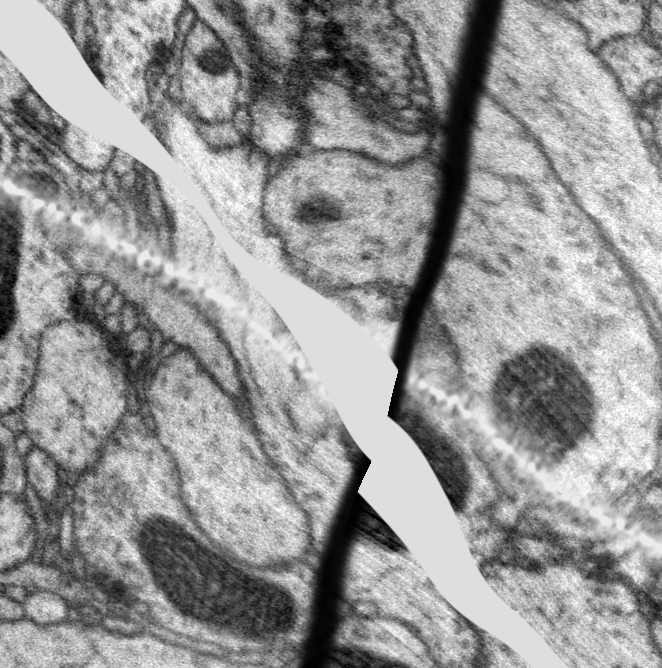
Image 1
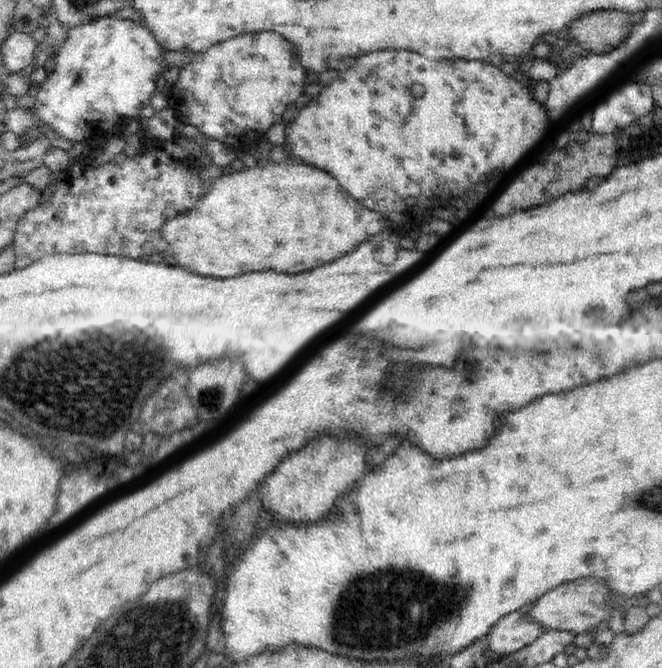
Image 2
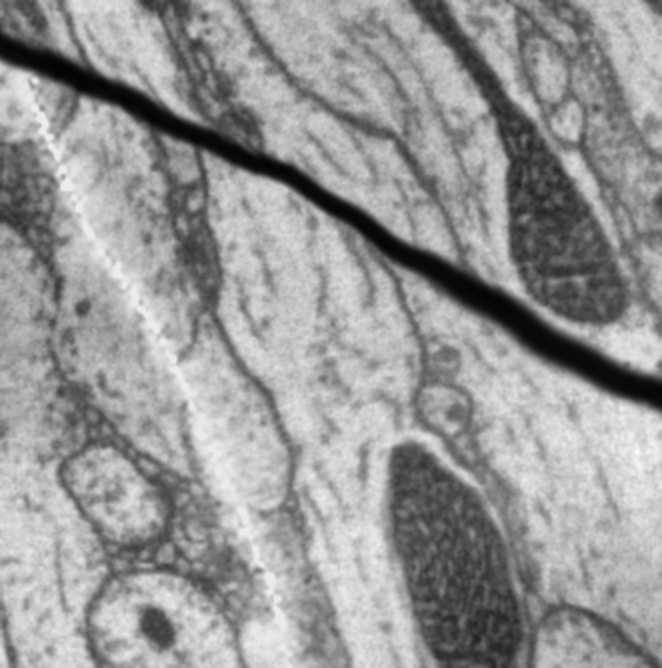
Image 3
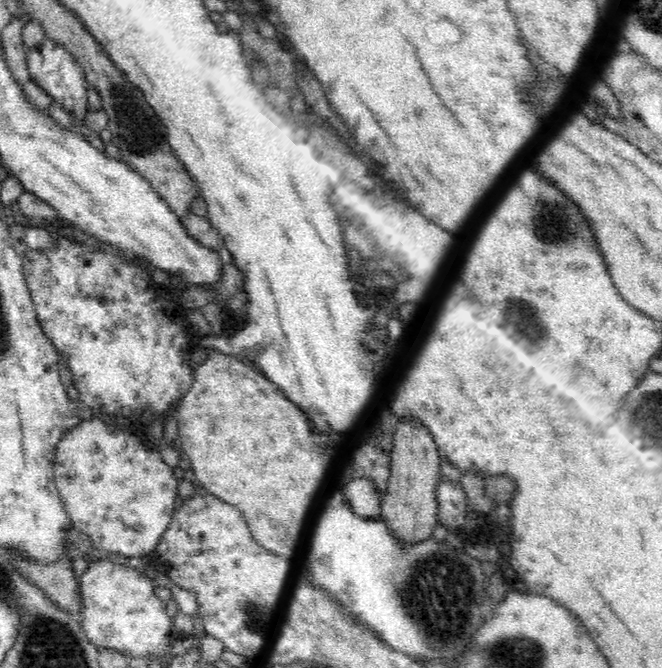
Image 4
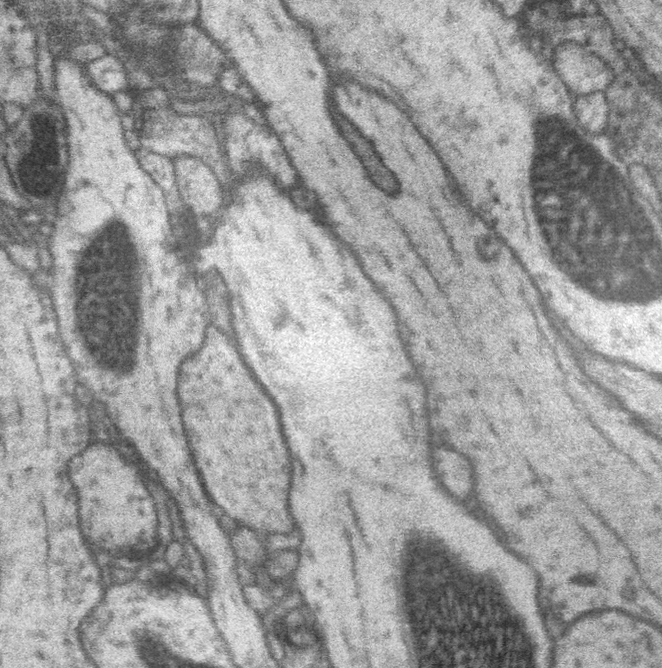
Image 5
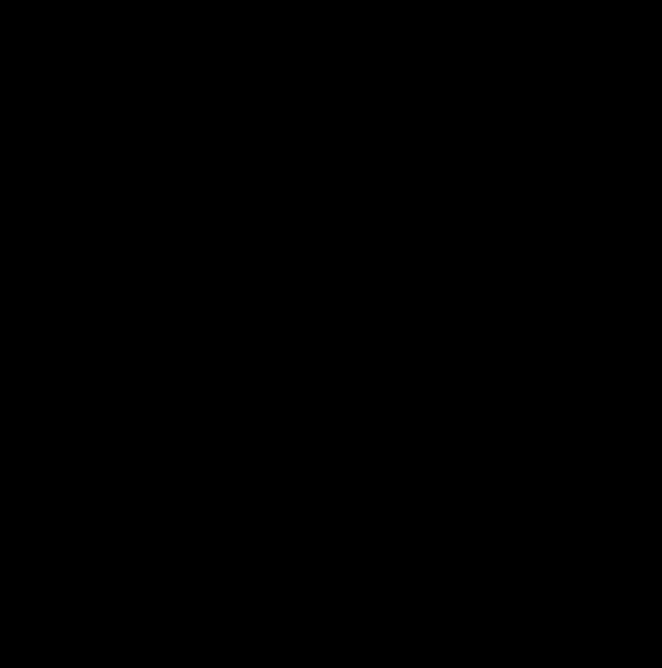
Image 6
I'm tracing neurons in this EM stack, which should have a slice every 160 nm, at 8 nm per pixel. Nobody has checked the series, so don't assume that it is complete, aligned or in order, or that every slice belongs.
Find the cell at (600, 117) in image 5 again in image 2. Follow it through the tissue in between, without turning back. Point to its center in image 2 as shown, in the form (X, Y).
(513, 633)

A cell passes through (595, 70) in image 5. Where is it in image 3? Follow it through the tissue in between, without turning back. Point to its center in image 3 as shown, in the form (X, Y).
(549, 71)

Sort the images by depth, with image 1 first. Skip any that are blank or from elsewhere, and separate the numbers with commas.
1, 4, 2, 3, 5

